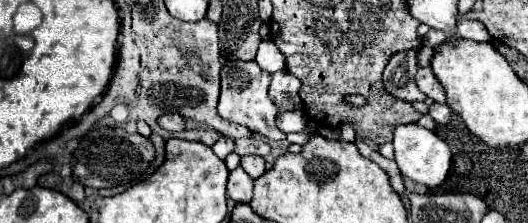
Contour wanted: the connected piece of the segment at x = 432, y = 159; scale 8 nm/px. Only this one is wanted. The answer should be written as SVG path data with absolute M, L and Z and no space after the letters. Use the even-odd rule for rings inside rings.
M417 123L399 125L399 127L395 127L393 145L395 145L395 163L403 177L413 179L415 183L423 183L429 189L433 189L445 181L447 171L451 167L451 149L433 131L417 125Z

